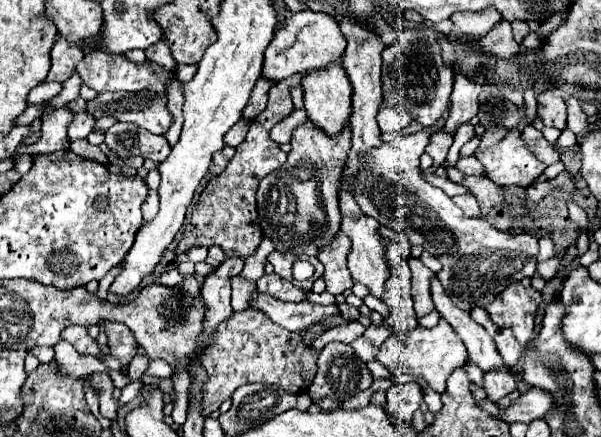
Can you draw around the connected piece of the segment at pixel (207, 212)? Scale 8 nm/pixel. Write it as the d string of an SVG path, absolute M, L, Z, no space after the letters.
M292 75L292 79L284 79L284 83L276 83L270 89L266 109L252 119L246 139L236 147L236 155L230 159L224 173L212 177L200 193L190 223L186 225L182 239L176 247L176 257L188 253L192 247L198 247L202 239L206 247L220 245L226 255L234 255L240 259L244 259L258 247L258 243L262 241L262 229L258 225L256 213L256 187L264 175L276 171L286 161L286 153L282 153L278 143L270 139L270 129L294 111L290 89L292 85L300 83L300 79L304 79L304 75Z

